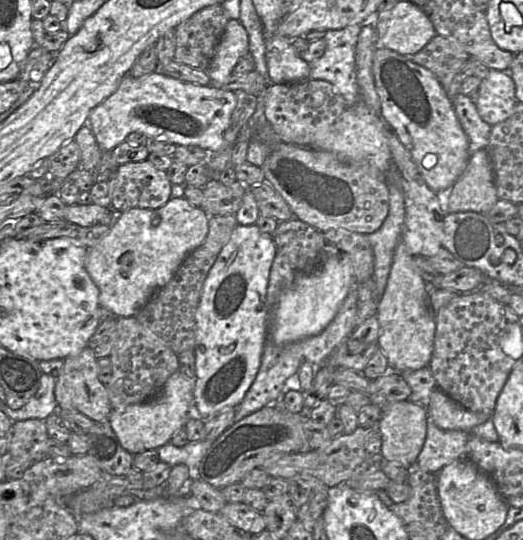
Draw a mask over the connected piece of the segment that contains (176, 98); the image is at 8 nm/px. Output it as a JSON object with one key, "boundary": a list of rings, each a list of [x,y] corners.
{"boundary":[[[153,72],[139,78],[127,74],[118,89],[89,114],[87,124],[98,146],[110,153],[132,132],[179,146],[198,146],[208,153],[224,148],[224,136],[236,107],[234,91],[200,86]]]}

